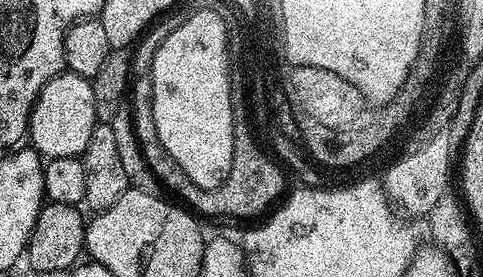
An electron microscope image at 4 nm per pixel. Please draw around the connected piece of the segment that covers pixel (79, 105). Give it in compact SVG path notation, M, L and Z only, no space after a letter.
M64 70L44 86L33 106L29 125L30 147L44 158L82 157L96 123L91 80Z

